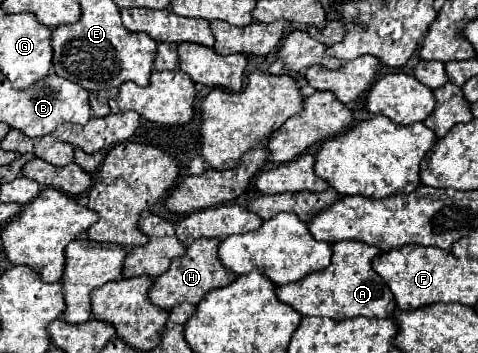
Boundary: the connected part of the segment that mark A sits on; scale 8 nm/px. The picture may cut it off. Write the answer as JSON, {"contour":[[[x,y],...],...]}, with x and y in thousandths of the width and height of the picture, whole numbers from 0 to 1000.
{"contour":[[[705,686],[697,691],[697,731],[688,759],[655,771],[626,799],[584,810],[579,844],[626,878],[634,895],[688,895],[697,907],[743,895],[814,901],[831,873],[822,827],[776,759],[780,731],[793,720],[797,708],[785,697],[764,697],[764,686]]]}

